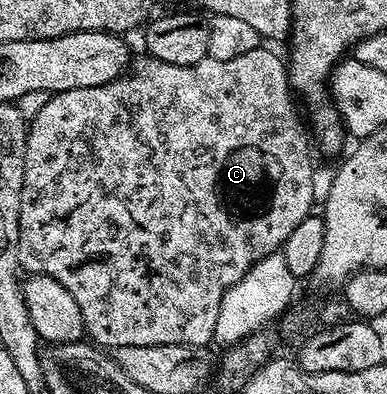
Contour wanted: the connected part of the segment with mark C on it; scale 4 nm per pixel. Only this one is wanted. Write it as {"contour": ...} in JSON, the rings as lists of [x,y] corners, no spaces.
{"contour":[[[259,46],[255,50],[247,50],[247,54],[239,54],[239,58],[227,58],[226,60],[216,60],[214,56],[207,55],[191,66],[175,66],[145,54],[142,55],[143,58],[138,64],[136,61],[132,65],[128,74],[119,77],[118,80],[112,80],[103,86],[87,86],[86,88],[52,93],[46,99],[43,110],[39,110],[39,114],[35,114],[35,118],[28,121],[25,134],[25,173],[23,174],[21,213],[19,214],[19,262],[26,273],[55,278],[55,282],[59,282],[69,291],[71,298],[75,298],[75,302],[83,314],[85,331],[88,339],[94,345],[105,350],[112,350],[119,346],[208,345],[215,334],[215,321],[219,318],[219,306],[223,302],[223,294],[227,294],[227,290],[231,290],[231,286],[235,286],[235,282],[239,282],[239,278],[243,278],[243,274],[247,274],[247,270],[251,270],[251,266],[255,266],[263,258],[270,256],[272,252],[280,252],[287,242],[287,234],[291,234],[291,230],[295,230],[295,226],[299,226],[299,222],[303,222],[303,218],[307,218],[314,211],[313,174],[315,163],[313,164],[313,156],[309,153],[311,136],[307,131],[306,121],[297,113],[297,108],[293,105],[295,93],[289,83],[289,70],[286,61],[282,57],[280,60],[271,49],[265,47],[269,46]]]}

